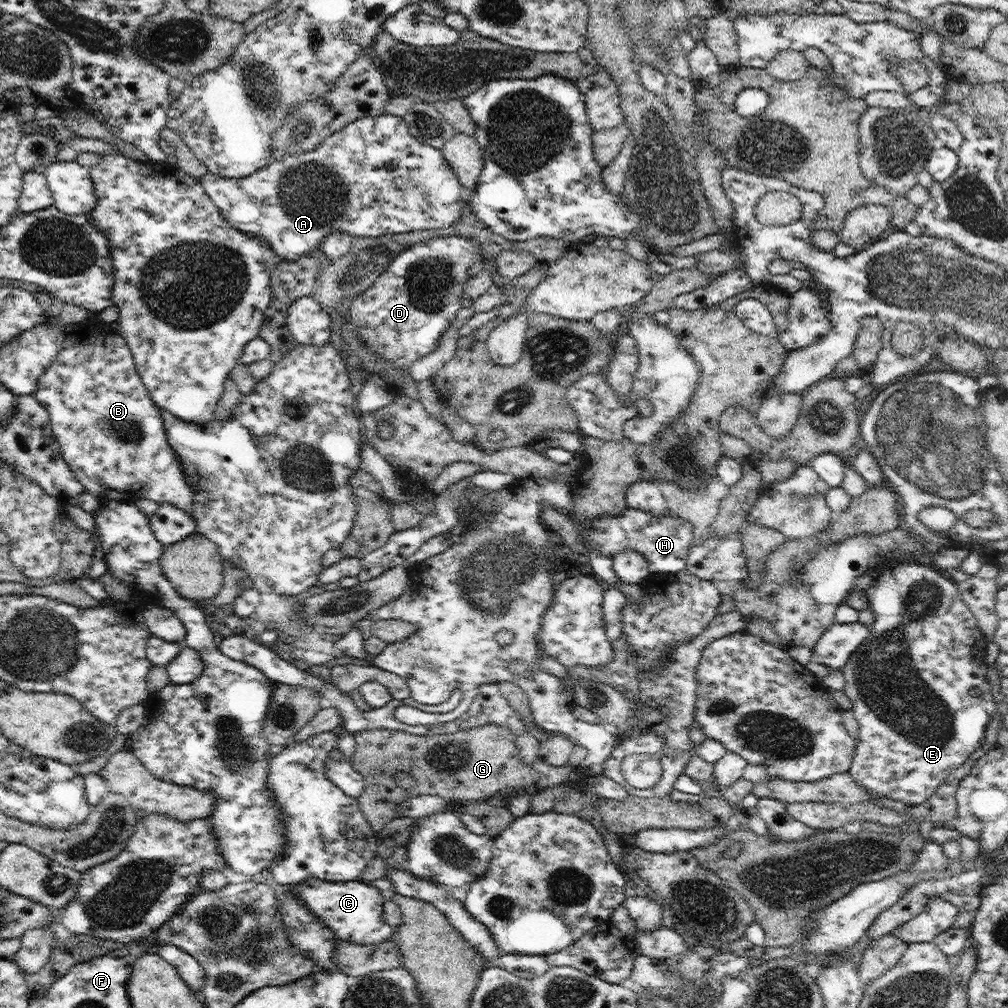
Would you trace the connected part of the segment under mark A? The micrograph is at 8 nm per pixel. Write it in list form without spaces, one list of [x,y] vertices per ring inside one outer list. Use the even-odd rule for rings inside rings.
[[[386,113],[375,117],[364,116],[354,122],[349,122],[342,130],[327,136],[326,140],[323,140],[318,148],[310,151],[302,150],[298,154],[287,154],[287,156],[283,156],[280,159],[274,157],[272,162],[269,162],[254,174],[246,175],[244,178],[224,178],[209,172],[201,176],[199,181],[204,187],[206,194],[211,198],[211,201],[219,208],[219,211],[233,227],[242,232],[250,233],[259,239],[266,240],[274,249],[275,255],[287,262],[296,260],[306,253],[315,253],[323,238],[330,233],[340,232],[348,233],[351,237],[378,238],[379,236],[398,235],[403,232],[422,229],[441,229],[454,224],[454,221],[460,218],[464,203],[462,199],[462,185],[455,172],[450,168],[447,160],[443,157],[442,151],[414,138],[409,133],[408,125],[402,117]]]

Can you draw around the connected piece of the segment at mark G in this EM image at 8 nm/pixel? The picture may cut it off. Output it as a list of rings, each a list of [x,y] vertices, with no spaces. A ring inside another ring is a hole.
[[[487,724],[482,725],[476,728],[469,728],[468,730],[458,730],[456,733],[446,733],[446,734],[435,734],[432,736],[419,736],[419,735],[410,735],[404,731],[393,731],[388,729],[383,729],[378,727],[377,729],[372,730],[363,730],[356,731],[352,734],[355,739],[355,751],[354,754],[349,759],[352,763],[352,766],[363,776],[363,781],[365,782],[365,790],[360,794],[359,798],[359,808],[364,817],[366,818],[368,824],[370,824],[370,828],[374,830],[374,832],[379,833],[390,820],[394,820],[394,818],[400,818],[400,803],[405,800],[410,800],[410,798],[416,798],[418,796],[438,796],[440,798],[444,798],[448,801],[454,800],[456,802],[462,802],[464,804],[474,803],[478,801],[488,801],[489,798],[492,798],[498,794],[498,792],[502,790],[508,790],[512,788],[512,790],[516,790],[518,792],[527,792],[530,796],[532,796],[536,791],[543,790],[548,786],[548,784],[552,784],[552,778],[542,778],[542,774],[540,774],[540,770],[534,770],[534,766],[532,763],[524,764],[521,761],[520,749],[517,747],[516,741],[518,735],[515,732],[512,732],[508,727],[497,725],[497,724]],[[398,772],[409,772],[411,776],[413,776],[414,781],[416,781],[416,785],[412,790],[403,790],[400,792],[400,786],[396,785],[396,774]]]

